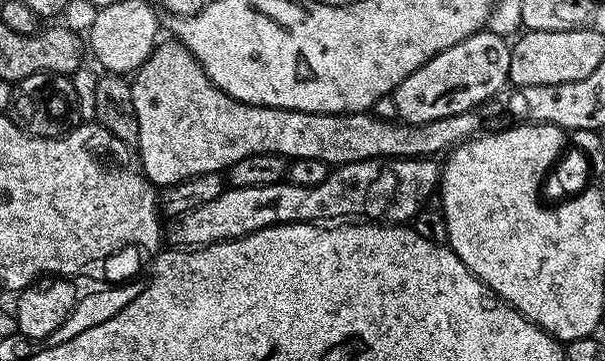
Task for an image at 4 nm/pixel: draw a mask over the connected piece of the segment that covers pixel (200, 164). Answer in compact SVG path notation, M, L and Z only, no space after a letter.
M178 40L170 41L156 45L155 51L147 57L143 66L134 71L130 79L133 108L137 108L138 165L143 177L156 188L172 186L202 174L218 174L237 164L237 160L245 160L245 156L254 154L280 154L288 160L325 160L331 168L388 158L435 158L446 155L462 142L468 142L480 133L478 114L483 118L499 118L503 114L503 106L499 100L492 100L478 107L477 113L470 110L457 116L441 116L441 120L429 120L425 124L411 126L398 120L383 121L371 112L310 114L272 106L251 106L248 102L238 102L224 90L214 86L203 70L203 65L188 52L186 45Z

